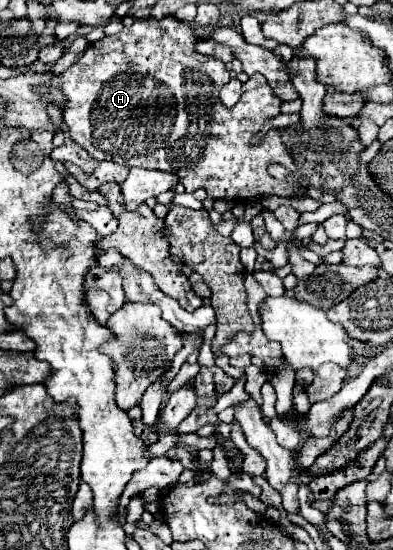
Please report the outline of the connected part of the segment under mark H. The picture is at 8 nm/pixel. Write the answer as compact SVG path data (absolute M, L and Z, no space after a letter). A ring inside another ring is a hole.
M169 16L161 20L135 20L129 28L93 42L83 56L59 76L61 92L67 98L63 104L63 120L69 138L83 146L95 160L109 160L129 168L141 166L173 172L179 176L179 182L187 192L205 188L207 196L213 200L223 198L233 204L247 204L253 198L263 198L269 194L289 198L297 196L303 190L299 182L275 180L267 172L267 166L273 162L287 168L293 164L293 158L285 150L285 144L277 132L279 128L271 128L259 144L249 142L263 130L269 118L281 114L281 100L273 94L269 84L263 84L257 90L245 92L231 110L221 106L219 91L230 80L229 71L220 60L195 52L197 40L199 38L193 34L191 26Z

